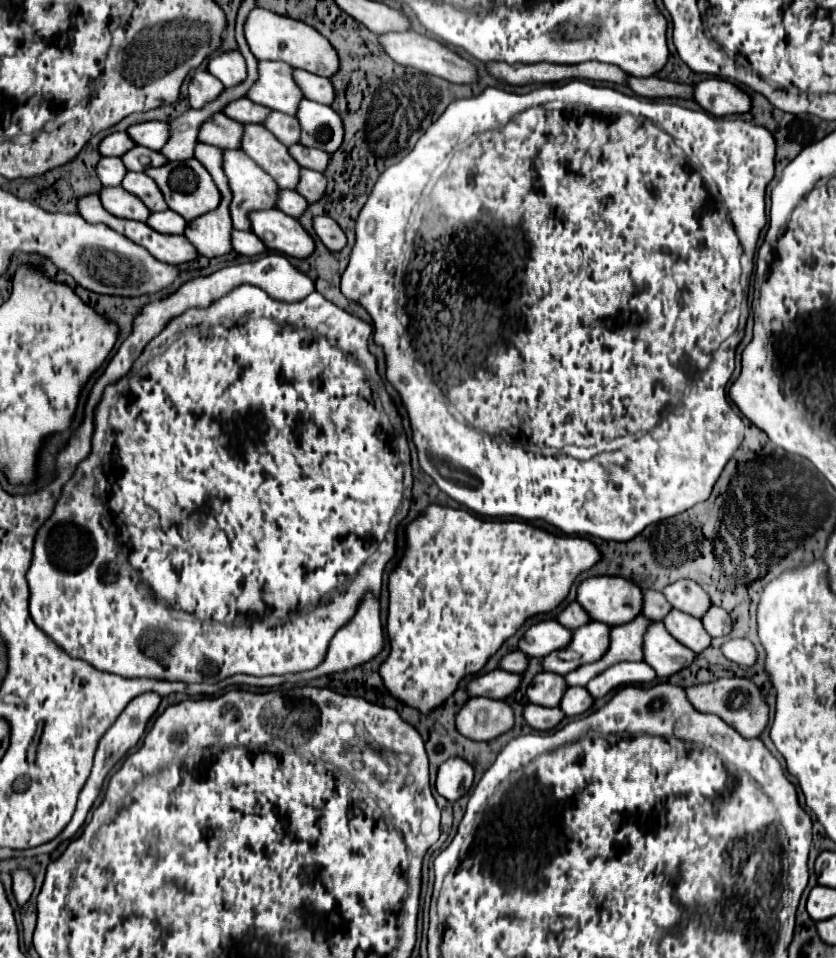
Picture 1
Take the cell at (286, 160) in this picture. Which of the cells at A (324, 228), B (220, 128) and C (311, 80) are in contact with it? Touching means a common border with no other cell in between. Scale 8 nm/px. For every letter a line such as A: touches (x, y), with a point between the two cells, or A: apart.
A: apart
B: touches (241, 136)
C: apart

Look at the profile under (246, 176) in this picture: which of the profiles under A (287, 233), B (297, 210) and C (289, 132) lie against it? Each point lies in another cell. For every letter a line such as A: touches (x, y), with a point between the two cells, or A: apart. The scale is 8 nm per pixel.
A: touches (257, 211)
B: touches (278, 197)
C: apart

